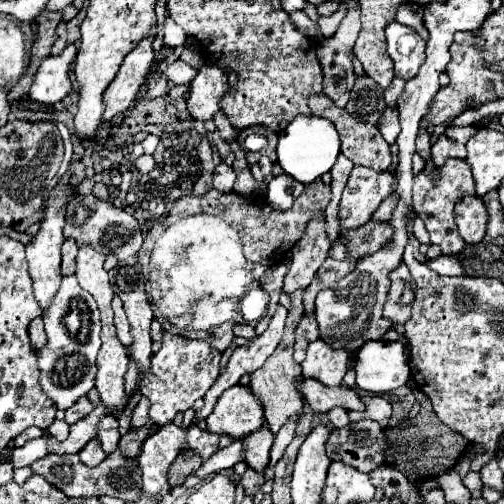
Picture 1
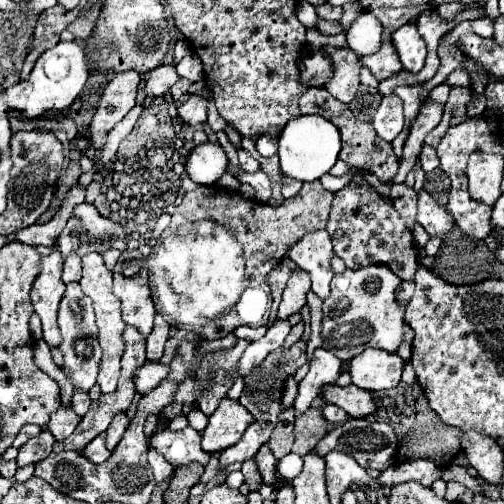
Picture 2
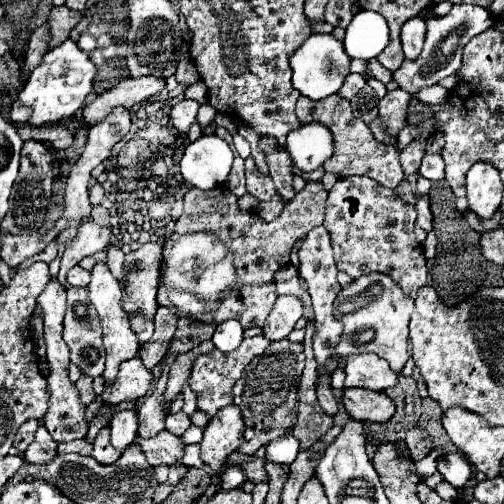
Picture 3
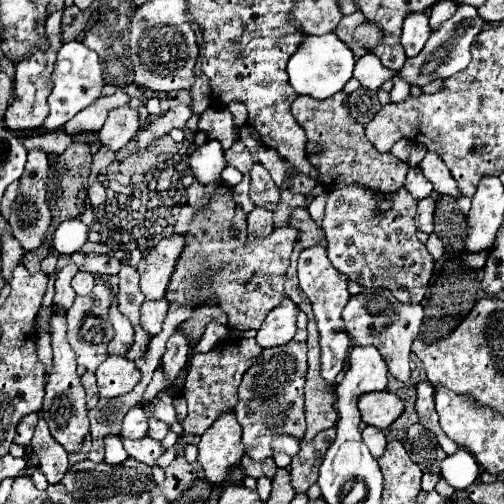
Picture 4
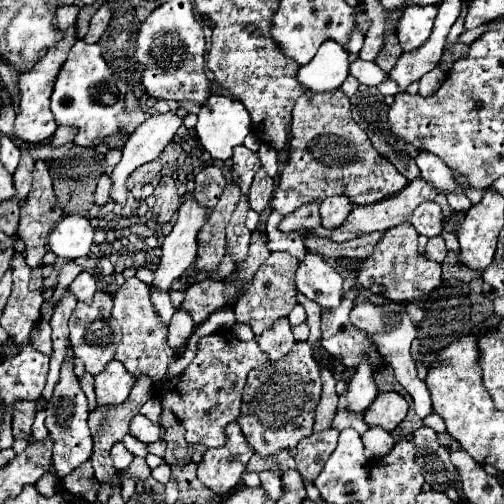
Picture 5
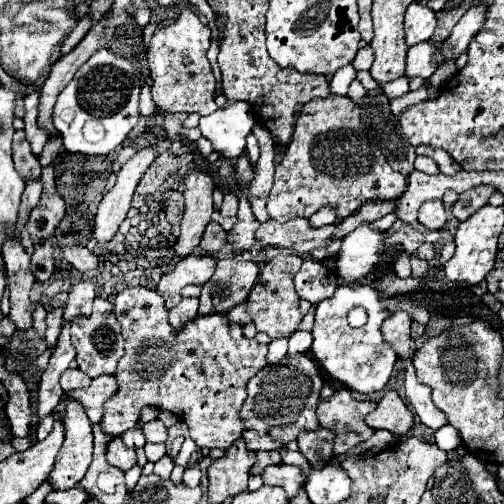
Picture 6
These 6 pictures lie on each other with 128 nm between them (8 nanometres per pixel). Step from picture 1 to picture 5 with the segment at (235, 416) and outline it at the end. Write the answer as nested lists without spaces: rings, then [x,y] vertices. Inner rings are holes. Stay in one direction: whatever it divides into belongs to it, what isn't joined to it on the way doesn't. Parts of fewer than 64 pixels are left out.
[[[232,422],[226,428],[226,444],[204,452],[204,458],[198,464],[198,478],[212,492],[224,496],[242,480],[244,468],[252,454],[254,450],[246,442],[238,422]]]

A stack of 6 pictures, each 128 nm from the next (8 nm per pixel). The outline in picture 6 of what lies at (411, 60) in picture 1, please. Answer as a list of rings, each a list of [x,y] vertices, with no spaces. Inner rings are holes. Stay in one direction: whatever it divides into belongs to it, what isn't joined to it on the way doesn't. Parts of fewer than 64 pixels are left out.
[[[412,2],[404,14],[404,32],[406,32],[406,46],[420,44],[430,40],[436,30],[436,12],[428,6],[420,6]]]

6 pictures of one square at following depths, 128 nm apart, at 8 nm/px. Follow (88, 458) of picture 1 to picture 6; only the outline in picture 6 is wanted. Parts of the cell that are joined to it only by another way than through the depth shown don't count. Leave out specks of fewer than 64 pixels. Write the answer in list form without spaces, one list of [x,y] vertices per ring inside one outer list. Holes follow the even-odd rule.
[[[114,438],[112,444],[108,444],[106,448],[106,458],[112,466],[120,468],[122,472],[130,470],[134,464],[136,464],[136,452],[130,450],[130,448],[124,448],[124,442],[122,438]]]

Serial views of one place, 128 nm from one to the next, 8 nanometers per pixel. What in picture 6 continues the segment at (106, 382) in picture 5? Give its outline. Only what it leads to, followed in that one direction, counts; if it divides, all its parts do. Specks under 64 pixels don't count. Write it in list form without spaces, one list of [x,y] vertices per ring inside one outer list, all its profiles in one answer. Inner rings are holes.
[[[116,374],[114,376],[98,376],[92,380],[92,384],[86,390],[72,390],[68,392],[68,396],[72,396],[74,400],[82,402],[82,406],[88,412],[90,422],[100,422],[102,420],[102,412],[104,412],[104,404],[116,394],[118,388],[118,380]]]

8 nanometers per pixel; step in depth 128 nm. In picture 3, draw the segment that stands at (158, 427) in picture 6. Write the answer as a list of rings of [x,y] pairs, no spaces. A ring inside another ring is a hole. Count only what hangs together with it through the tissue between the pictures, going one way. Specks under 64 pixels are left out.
[[[132,410],[116,412],[110,420],[110,440],[116,450],[124,450],[138,434],[138,416]]]

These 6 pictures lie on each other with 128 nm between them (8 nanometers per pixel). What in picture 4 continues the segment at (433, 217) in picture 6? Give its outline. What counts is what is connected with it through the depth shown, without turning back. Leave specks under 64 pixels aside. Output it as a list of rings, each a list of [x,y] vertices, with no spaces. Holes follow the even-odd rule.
[[[432,198],[420,200],[418,202],[418,212],[416,212],[416,226],[418,226],[418,230],[430,234],[432,228],[434,228],[432,216],[434,216],[434,200]]]

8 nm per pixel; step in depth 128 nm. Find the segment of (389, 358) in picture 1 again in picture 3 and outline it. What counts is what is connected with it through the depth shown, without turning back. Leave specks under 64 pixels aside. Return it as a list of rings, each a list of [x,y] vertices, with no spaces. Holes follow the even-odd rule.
[[[376,354],[348,356],[344,372],[346,372],[344,388],[360,386],[382,392],[398,382],[398,374],[392,372],[390,364]]]

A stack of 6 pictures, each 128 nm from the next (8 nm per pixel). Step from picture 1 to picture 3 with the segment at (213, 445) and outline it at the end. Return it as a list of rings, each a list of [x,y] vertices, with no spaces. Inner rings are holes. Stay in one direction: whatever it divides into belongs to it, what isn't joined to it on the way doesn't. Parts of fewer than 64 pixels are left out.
[[[168,430],[156,434],[154,438],[138,438],[136,442],[142,446],[142,452],[146,454],[146,460],[150,466],[176,464],[182,460],[184,450],[186,450],[182,436],[170,434]]]

